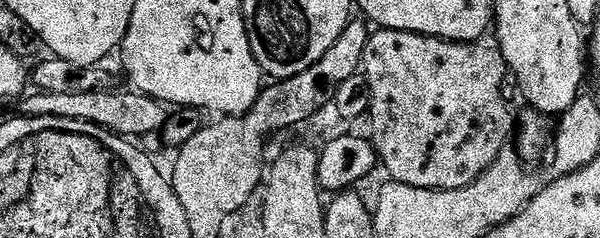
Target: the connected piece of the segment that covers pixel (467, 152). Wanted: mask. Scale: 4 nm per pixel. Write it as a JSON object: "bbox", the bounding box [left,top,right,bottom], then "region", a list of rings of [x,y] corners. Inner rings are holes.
{"bbox":[361,29,515,191],"region":[[[377,29],[370,34],[361,62],[361,71],[370,85],[367,120],[373,126],[371,142],[380,166],[387,169],[392,182],[436,191],[463,189],[474,183],[510,142],[515,115],[501,96],[501,86],[507,80],[505,59],[496,46],[485,45],[481,41],[452,43],[410,31]]]}

